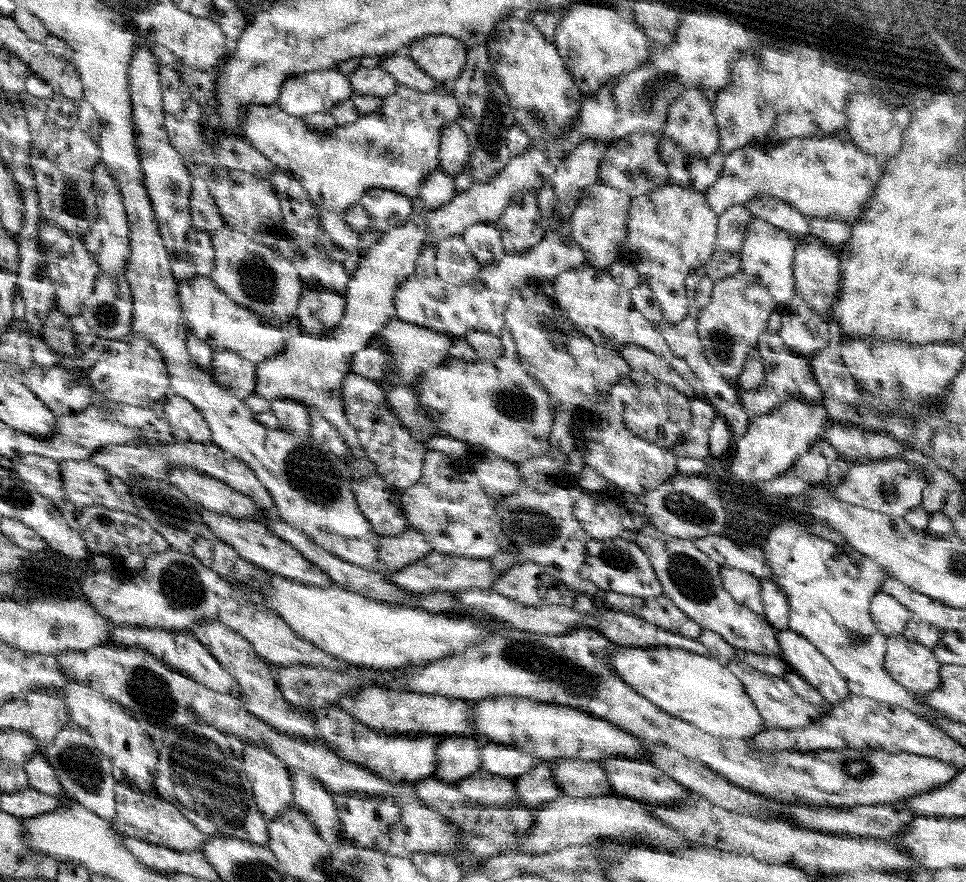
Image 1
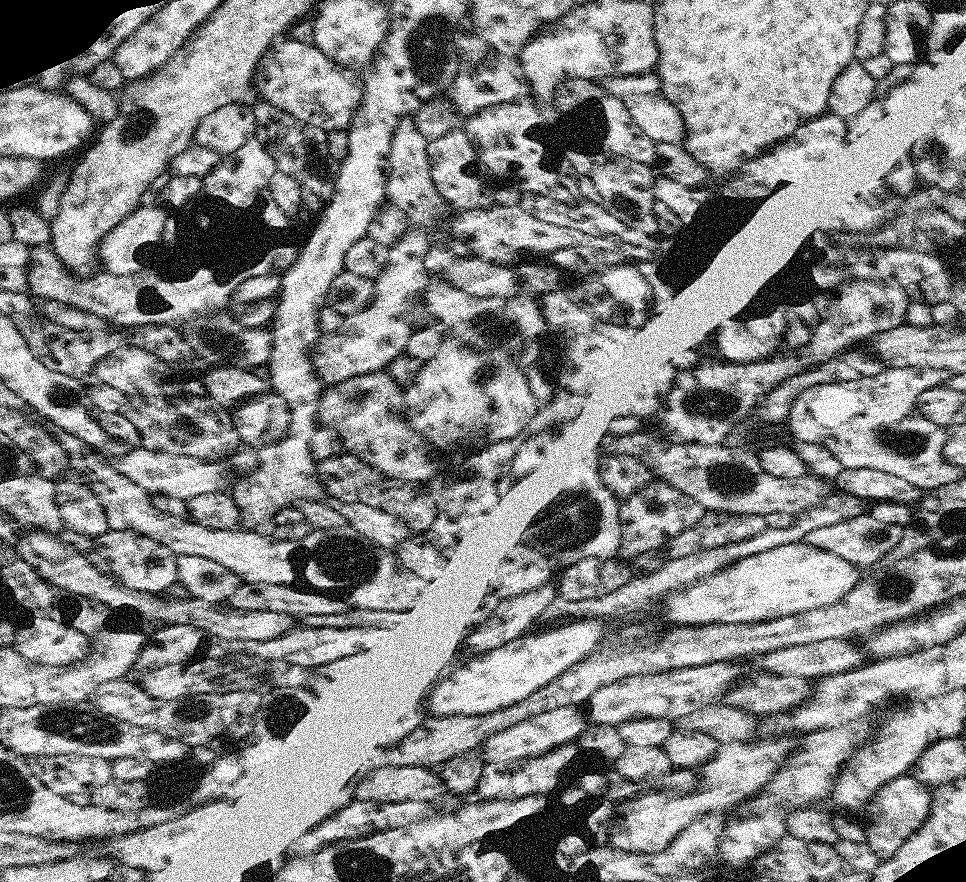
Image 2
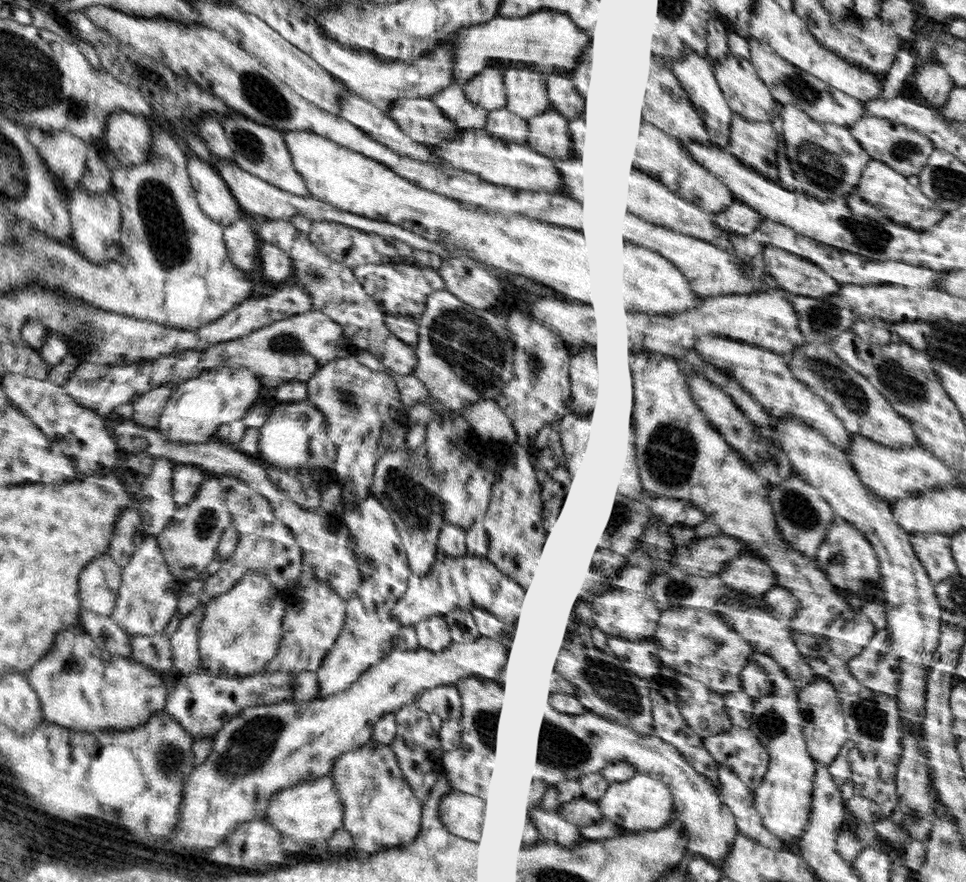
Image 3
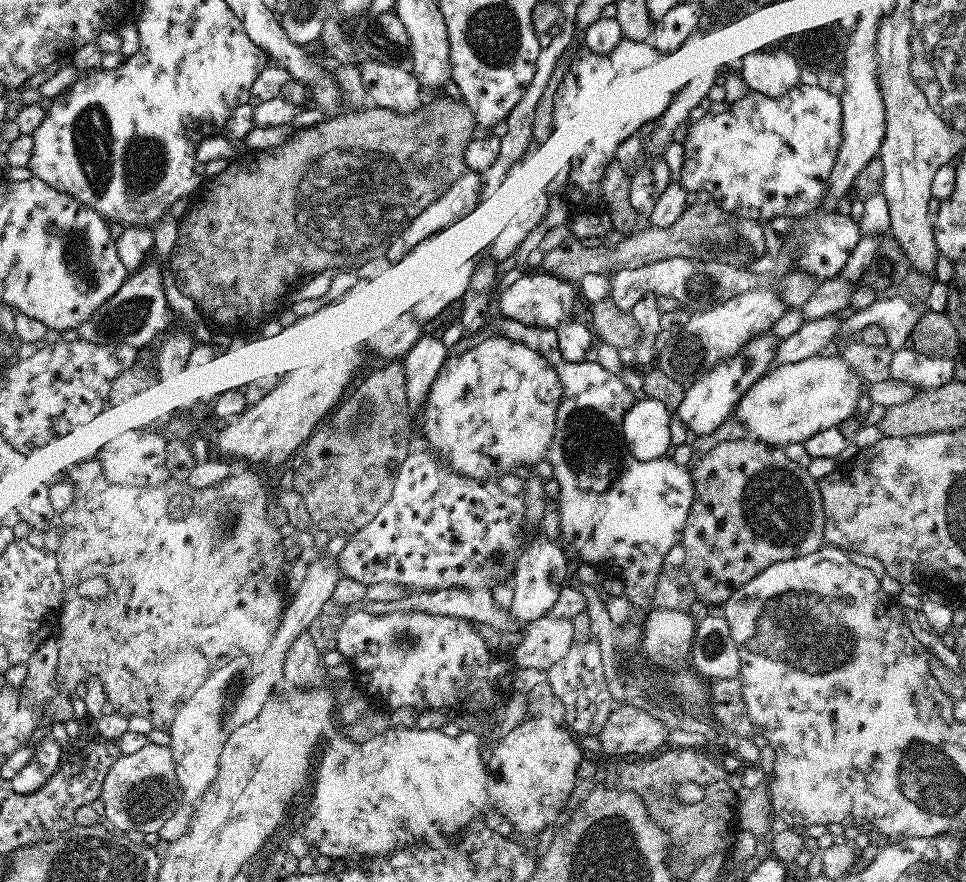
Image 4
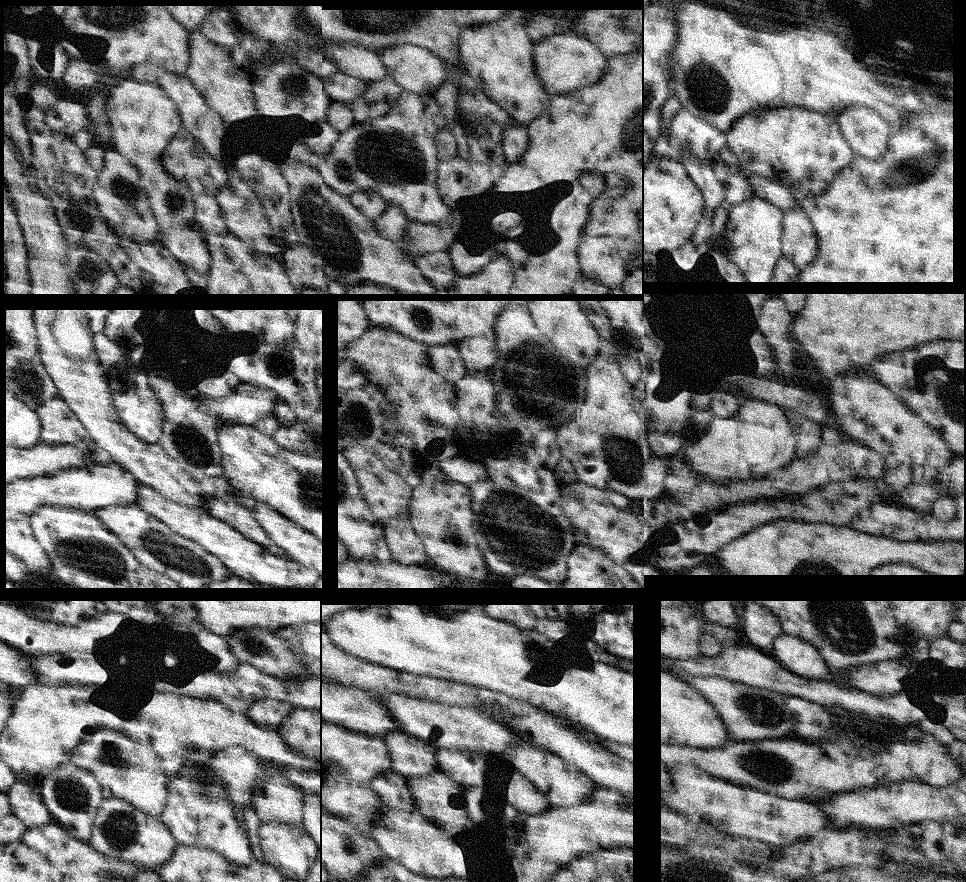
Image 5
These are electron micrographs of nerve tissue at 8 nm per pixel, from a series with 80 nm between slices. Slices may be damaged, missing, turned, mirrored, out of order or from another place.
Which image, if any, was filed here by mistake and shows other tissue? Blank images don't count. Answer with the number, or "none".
4

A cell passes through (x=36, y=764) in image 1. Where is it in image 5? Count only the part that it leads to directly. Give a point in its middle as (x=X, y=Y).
(x=24, y=805)

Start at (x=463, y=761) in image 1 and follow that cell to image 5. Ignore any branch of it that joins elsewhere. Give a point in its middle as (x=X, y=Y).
(x=412, y=757)

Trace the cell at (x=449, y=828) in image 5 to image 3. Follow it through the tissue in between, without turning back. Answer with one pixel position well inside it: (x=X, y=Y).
(x=525, y=93)

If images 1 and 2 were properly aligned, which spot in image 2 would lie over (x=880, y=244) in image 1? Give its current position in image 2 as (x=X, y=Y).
(x=703, y=71)

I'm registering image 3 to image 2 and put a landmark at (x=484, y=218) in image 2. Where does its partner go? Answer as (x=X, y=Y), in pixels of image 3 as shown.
(x=333, y=581)

